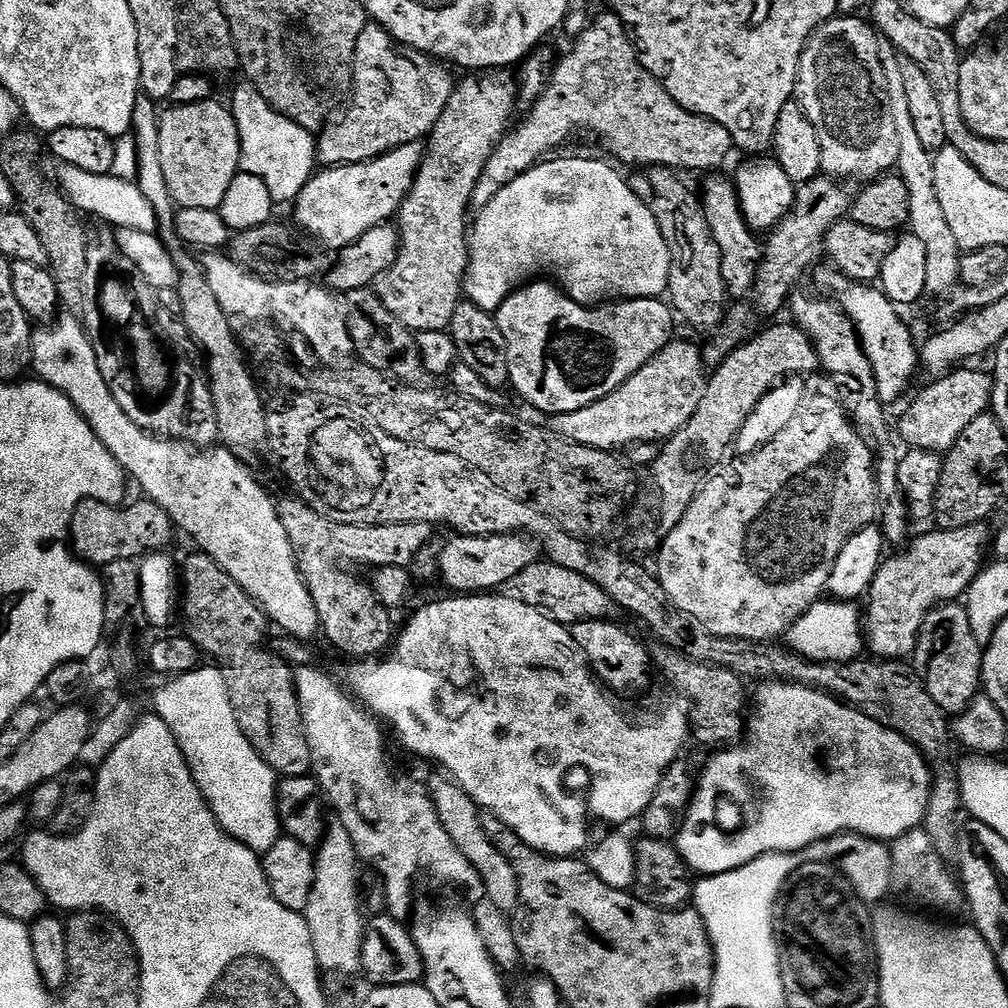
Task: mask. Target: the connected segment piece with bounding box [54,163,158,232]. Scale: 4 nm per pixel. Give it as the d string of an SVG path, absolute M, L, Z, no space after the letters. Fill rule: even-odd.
M57 163L54 179L57 188L63 192L72 205L85 217L97 216L108 224L113 224L113 229L142 230L143 232L156 232L158 225L154 206L146 202L146 196L131 179L123 180L117 174L86 174L86 170L78 170L78 166Z

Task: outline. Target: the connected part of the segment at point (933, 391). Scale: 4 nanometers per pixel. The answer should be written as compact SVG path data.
M960 366L933 379L904 412L900 420L900 436L908 448L946 454L958 442L962 430L992 407L992 376L975 372L972 366Z

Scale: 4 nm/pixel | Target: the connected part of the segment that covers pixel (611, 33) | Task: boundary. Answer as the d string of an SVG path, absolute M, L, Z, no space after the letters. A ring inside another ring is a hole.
M615 14L607 15L593 19L585 31L575 37L573 44L576 45L573 46L572 53L557 68L555 65L551 69L547 88L531 105L532 113L517 128L515 125L500 139L499 146L492 151L486 162L482 178L478 178L478 186L474 186L473 209L485 208L506 185L517 180L522 173L535 168L545 157L555 153L552 152L555 148L562 147L571 136L576 136L579 132L601 136L605 146L624 164L648 164L647 166L673 170L685 168L688 172L700 172L699 174L723 169L720 167L723 166L724 159L734 152L730 130L726 130L726 126L718 126L718 122L710 118L678 106L678 102L674 102L674 98L666 94L659 80L655 80L636 57L633 37L620 21L620 17Z

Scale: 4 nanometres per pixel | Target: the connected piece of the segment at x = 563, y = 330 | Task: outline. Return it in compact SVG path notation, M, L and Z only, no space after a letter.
M529 282L525 284L524 287L517 288L515 292L511 292L506 298L506 302L502 302L500 309L494 313L498 328L501 330L502 336L506 340L506 346L508 347L511 387L516 387L517 394L520 395L526 403L533 404L538 411L548 412L547 414L559 414L562 412L582 410L582 406L590 406L594 402L606 398L606 394L618 390L618 386L622 386L622 382L626 382L635 372L642 370L642 366L646 366L646 362L650 362L650 358L654 358L654 354L658 354L658 350L662 350L668 345L669 340L673 339L672 316L674 320L673 309L660 298L622 300L619 302L609 302L599 306L585 306L578 302L574 302L569 298L567 292L561 290L552 282Z

